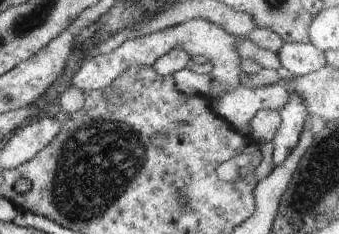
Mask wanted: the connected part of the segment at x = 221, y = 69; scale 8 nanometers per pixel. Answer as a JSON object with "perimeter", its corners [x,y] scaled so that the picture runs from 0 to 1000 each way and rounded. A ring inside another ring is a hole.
{"perimeter":[[[569,81],[525,107],[493,115],[451,145],[413,154],[407,167],[375,171],[333,222],[283,244],[257,248],[233,299],[221,308],[215,368],[236,393],[268,393],[268,385],[304,385],[313,368],[327,368],[381,291],[381,282],[451,282],[475,239],[499,231],[510,205],[534,197],[552,231],[558,261],[569,239],[608,239],[622,256],[628,295],[619,308],[628,333],[628,376],[622,376],[619,419],[640,419],[646,393],[676,393],[711,368],[711,303],[699,197],[711,188],[714,158],[687,154],[664,137],[658,120],[599,81]]]}

